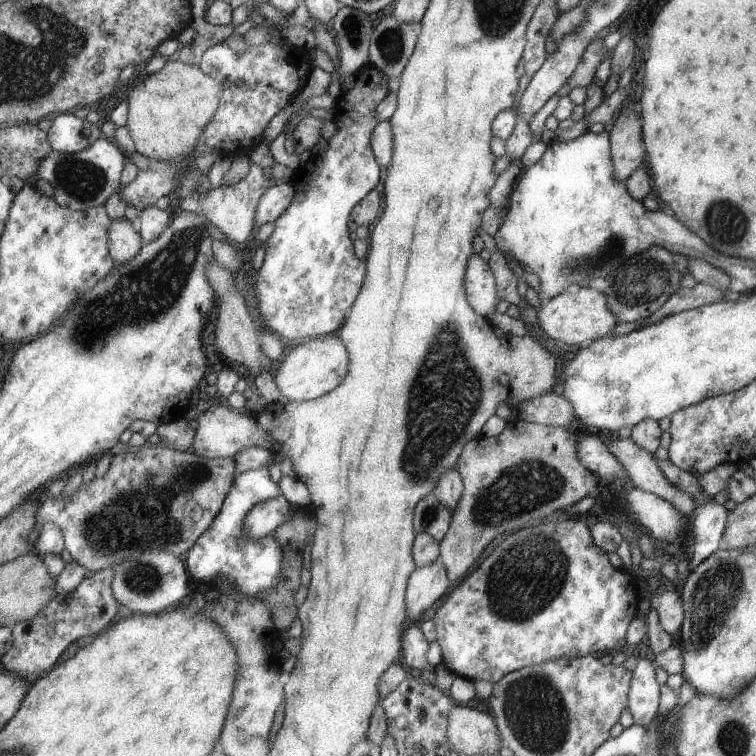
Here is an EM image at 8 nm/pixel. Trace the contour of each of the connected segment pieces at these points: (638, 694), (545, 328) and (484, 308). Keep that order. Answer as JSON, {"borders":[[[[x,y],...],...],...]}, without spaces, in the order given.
{"borders":[[[[640,659],[632,671],[630,705],[634,725],[648,726],[656,719],[660,704],[660,684],[654,662]]],[[[582,287],[576,294],[565,292],[552,299],[546,299],[540,311],[536,312],[536,316],[538,316],[538,326],[542,334],[546,334],[551,341],[568,346],[585,346],[595,342],[598,338],[607,336],[608,332],[618,324],[604,292],[590,287]]],[[[472,254],[467,265],[466,292],[471,306],[483,318],[497,312],[498,290],[490,266],[478,254]]]]}

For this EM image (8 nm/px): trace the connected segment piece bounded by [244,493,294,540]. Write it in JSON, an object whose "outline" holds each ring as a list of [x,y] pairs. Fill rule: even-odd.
{"outline":[[[278,494],[267,502],[256,504],[244,522],[244,531],[252,540],[260,540],[268,534],[273,534],[282,522],[288,522],[288,516],[292,514],[293,506],[288,503],[284,494]]]}

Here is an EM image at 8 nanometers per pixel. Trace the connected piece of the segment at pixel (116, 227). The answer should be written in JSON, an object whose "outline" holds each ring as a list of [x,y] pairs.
{"outline":[[[122,216],[112,220],[110,227],[110,254],[116,265],[132,260],[143,246],[142,238],[131,222]]]}

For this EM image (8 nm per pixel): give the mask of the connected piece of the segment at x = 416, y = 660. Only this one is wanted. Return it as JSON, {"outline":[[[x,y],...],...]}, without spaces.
{"outline":[[[409,621],[403,633],[403,653],[400,663],[408,670],[410,668],[427,669],[430,665],[426,660],[428,642],[422,630]]]}

